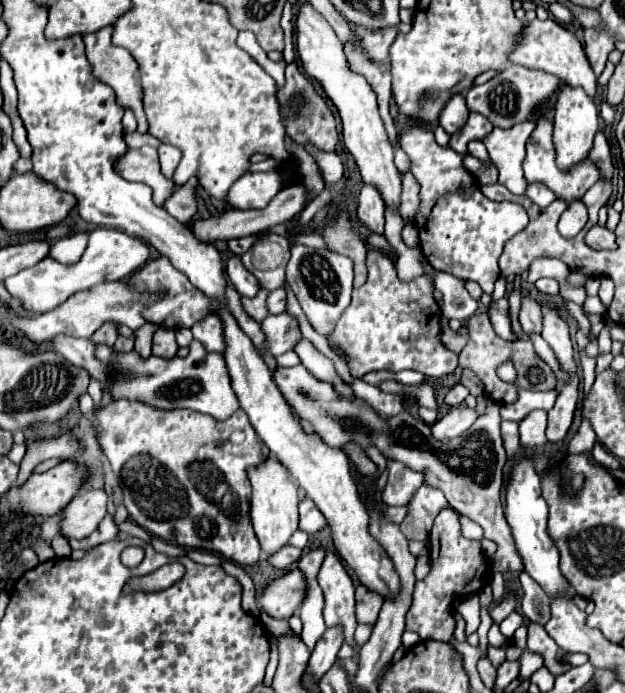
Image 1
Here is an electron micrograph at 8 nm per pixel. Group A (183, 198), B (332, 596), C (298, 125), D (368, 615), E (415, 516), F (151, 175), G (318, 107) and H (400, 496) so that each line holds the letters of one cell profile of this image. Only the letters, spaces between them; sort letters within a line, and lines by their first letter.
A
B
C G
D
E
F
H

